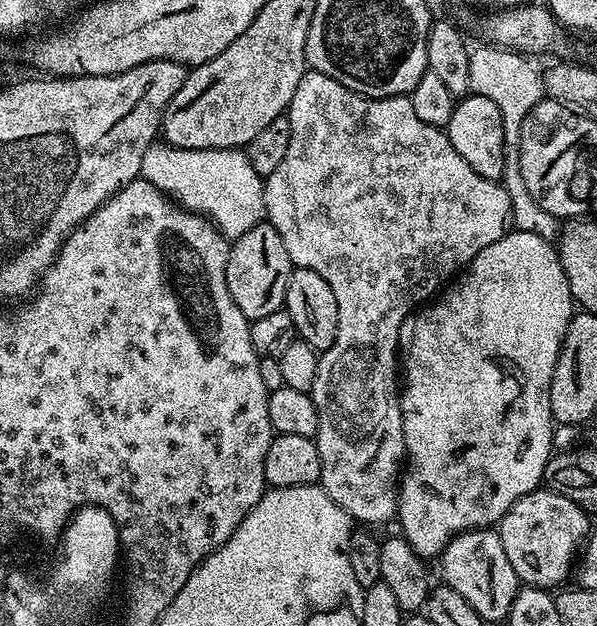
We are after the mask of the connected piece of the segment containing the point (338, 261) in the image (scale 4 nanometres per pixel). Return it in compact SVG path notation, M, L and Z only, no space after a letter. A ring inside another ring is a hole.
M309 71L299 83L293 104L287 110L287 116L287 155L283 155L283 163L279 163L279 167L275 167L275 171L271 171L271 175L264 178L265 217L268 224L275 227L279 239L283 239L283 247L287 247L287 255L294 266L315 271L315 275L323 275L323 280L331 286L331 292L335 294L335 303L339 303L339 331L335 335L335 343L331 343L331 347L318 356L317 374L311 394L319 415L319 427L315 438L321 460L319 484L327 495L331 495L335 504L347 511L347 515L353 518L354 522L361 524L362 521L365 524L362 526L373 527L369 525L381 525L384 521L392 522L396 518L399 474L402 472L405 457L399 396L399 327L409 313L424 306L454 274L464 269L471 259L475 259L475 255L479 255L483 247L491 247L495 239L503 239L503 235L510 232L513 224L512 203L501 181L483 179L483 175L479 175L479 171L471 168L464 161L463 155L459 155L459 151L451 147L448 132L444 128L423 123L423 119L415 115L415 107L408 96L365 97L343 87L343 83L327 75ZM309 117L317 124L317 130L313 134L309 134Z

